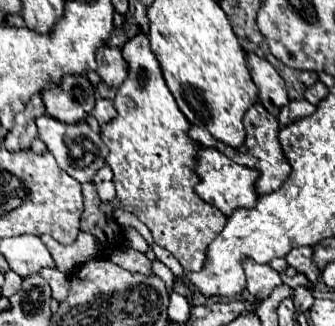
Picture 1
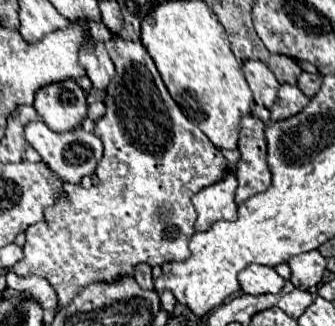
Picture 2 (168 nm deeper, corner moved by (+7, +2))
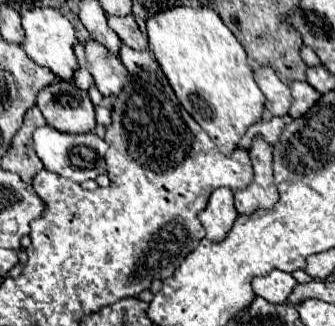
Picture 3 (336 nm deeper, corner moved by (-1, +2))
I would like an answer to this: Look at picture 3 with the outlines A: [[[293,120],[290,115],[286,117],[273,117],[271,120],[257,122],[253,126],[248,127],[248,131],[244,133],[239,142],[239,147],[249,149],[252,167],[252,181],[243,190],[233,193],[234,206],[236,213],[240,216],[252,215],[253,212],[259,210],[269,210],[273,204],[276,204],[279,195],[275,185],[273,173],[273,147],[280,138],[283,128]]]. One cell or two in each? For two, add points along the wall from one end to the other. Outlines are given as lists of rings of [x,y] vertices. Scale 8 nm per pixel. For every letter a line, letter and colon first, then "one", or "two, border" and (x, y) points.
A: two, border (273, 146), (258, 136), (251, 143), (249, 149)

